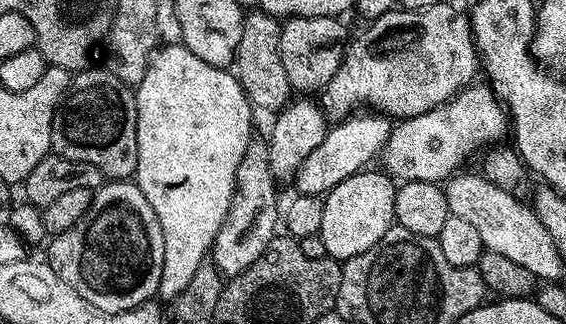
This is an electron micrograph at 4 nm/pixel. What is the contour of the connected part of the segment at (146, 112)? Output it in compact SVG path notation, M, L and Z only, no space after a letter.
M182 43L166 44L154 51L149 58L149 65L143 74L141 83L136 85L135 91L137 94L137 145L139 146L139 162L135 173L135 183L143 190L147 202L151 202L151 210L155 210L155 218L159 218L159 226L163 230L163 258L165 261L163 262L163 274L159 278L157 296L160 299L173 302L187 290L191 278L194 278L197 271L206 263L207 257L212 253L213 245L217 243L217 236L221 232L221 227L229 218L229 207L233 204L233 194L237 187L237 171L243 162L246 150L255 140L255 136L253 136L255 109L245 97L245 92L241 89L241 84L232 71L222 70L203 62L203 58L191 54L191 50Z

